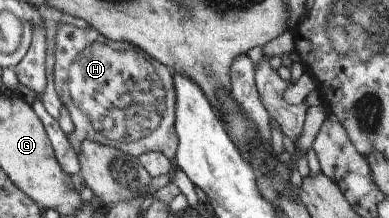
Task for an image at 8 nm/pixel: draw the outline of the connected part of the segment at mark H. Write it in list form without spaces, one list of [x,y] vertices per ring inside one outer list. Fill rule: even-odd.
[[[59,20],[56,24],[54,87],[74,124],[74,131],[68,133],[66,138],[76,155],[80,153],[82,143],[88,139],[137,158],[146,152],[160,152],[174,162],[179,141],[174,127],[176,98],[171,70],[134,45],[112,44],[92,26],[74,27]]]

